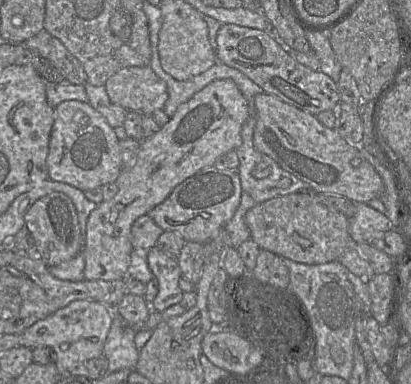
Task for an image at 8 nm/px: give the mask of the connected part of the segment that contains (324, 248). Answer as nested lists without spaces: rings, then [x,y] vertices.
[[[313,190],[273,197],[256,204],[245,215],[252,239],[260,248],[292,261],[319,265],[338,258],[352,245],[349,219],[329,209],[318,200]]]

